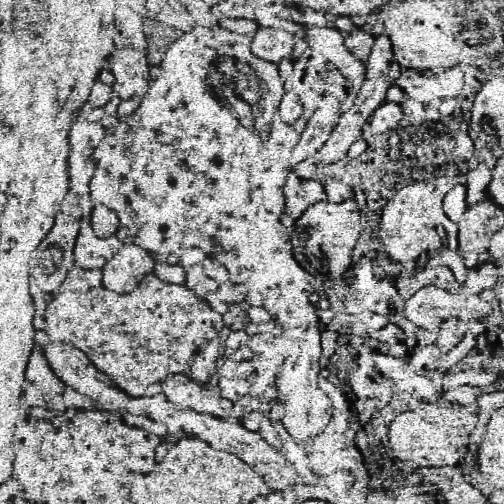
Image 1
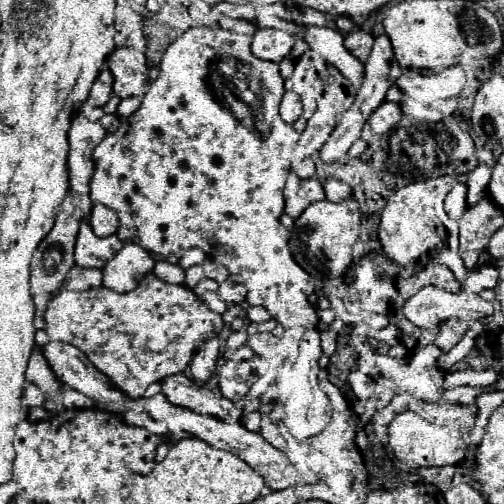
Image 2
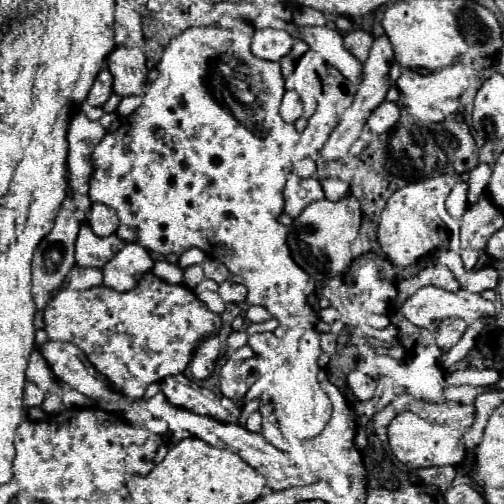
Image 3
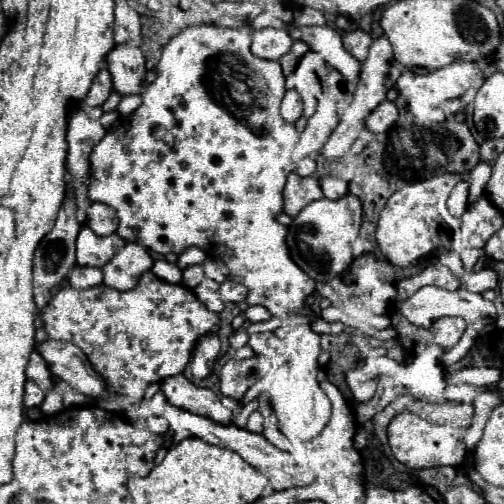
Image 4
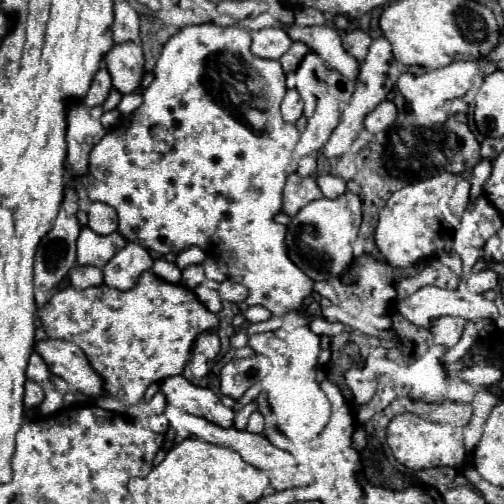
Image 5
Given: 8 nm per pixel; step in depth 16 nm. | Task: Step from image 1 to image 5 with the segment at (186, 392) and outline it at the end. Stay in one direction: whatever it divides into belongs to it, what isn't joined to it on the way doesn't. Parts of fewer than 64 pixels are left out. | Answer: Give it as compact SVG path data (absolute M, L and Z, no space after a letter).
M170 376L162 382L162 392L168 406L186 410L192 416L210 420L222 428L232 428L236 412L220 402L210 388L200 388L184 380L182 376Z

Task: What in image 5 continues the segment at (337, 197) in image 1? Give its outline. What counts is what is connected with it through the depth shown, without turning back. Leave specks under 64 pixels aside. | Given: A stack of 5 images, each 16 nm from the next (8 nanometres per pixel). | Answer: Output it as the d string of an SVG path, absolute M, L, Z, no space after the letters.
M316 174L314 180L316 180L316 186L320 188L322 196L328 196L328 198L338 196L340 192L346 190L344 180L342 180L340 176L332 176L332 174Z

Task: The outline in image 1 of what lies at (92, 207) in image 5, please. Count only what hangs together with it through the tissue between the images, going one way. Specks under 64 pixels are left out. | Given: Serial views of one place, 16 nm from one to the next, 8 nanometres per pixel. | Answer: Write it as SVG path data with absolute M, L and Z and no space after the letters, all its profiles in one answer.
M94 204L90 218L92 218L92 226L94 226L96 236L110 236L120 226L116 212L112 212L112 208L102 206L102 204Z

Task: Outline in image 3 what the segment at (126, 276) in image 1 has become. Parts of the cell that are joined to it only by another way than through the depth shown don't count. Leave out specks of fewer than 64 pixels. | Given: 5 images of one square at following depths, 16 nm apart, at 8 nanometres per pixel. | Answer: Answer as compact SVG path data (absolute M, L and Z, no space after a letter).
M126 242L120 252L104 266L104 284L116 290L130 290L138 276L152 268L152 256L142 244Z

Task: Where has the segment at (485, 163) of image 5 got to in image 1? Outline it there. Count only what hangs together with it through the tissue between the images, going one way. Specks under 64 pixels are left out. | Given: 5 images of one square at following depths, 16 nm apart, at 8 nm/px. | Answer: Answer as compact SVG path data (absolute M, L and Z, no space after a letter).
M480 164L476 170L472 170L468 174L468 182L466 182L466 190L468 190L466 192L466 202L470 206L478 204L480 200L484 200L488 196L488 184L490 184L490 180L492 180L492 172L484 164Z

